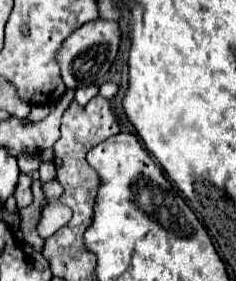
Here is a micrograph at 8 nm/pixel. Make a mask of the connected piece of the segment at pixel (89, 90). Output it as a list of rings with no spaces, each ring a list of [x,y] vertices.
[[[94,83],[91,85],[86,85],[85,87],[78,87],[75,91],[74,99],[80,105],[86,105],[94,96],[99,92],[99,86]]]

